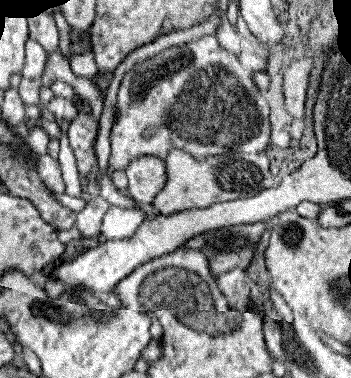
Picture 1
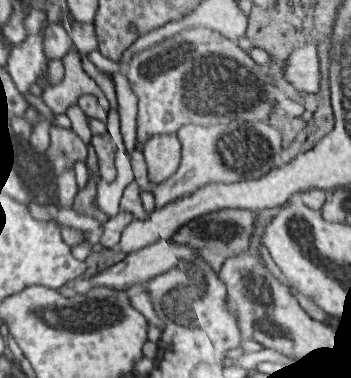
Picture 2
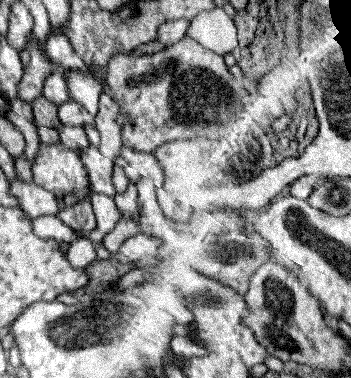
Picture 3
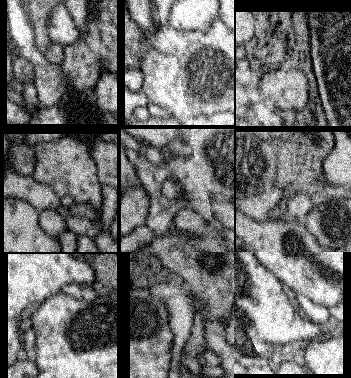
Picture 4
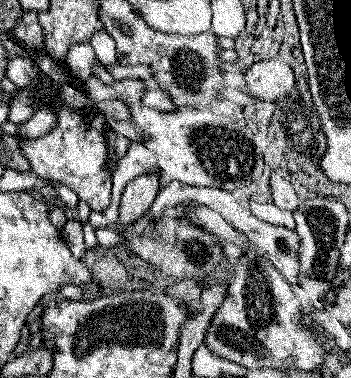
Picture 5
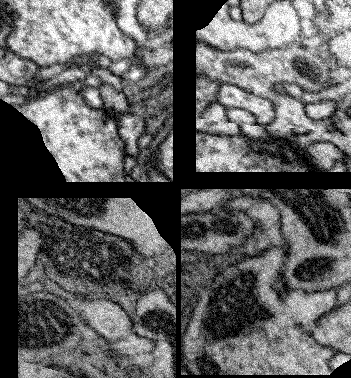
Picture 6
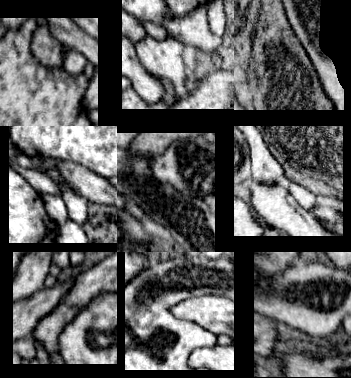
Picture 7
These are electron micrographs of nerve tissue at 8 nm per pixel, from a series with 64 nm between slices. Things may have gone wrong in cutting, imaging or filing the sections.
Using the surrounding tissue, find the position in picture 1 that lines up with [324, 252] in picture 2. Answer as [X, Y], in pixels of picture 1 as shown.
[314, 261]

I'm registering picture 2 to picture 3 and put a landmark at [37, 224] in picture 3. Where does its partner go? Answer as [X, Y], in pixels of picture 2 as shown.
[43, 214]

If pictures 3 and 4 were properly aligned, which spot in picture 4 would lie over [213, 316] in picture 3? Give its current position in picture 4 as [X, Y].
[206, 332]

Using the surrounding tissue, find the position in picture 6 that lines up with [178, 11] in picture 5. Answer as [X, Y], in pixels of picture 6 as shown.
[271, 26]

